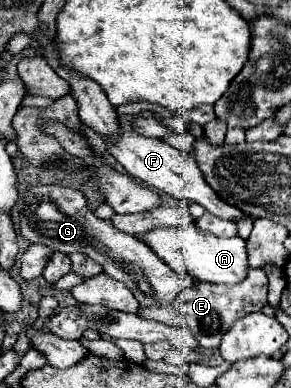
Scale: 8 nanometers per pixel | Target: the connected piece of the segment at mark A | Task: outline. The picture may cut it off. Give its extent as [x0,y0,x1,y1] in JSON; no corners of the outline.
[138,224,248,284]

